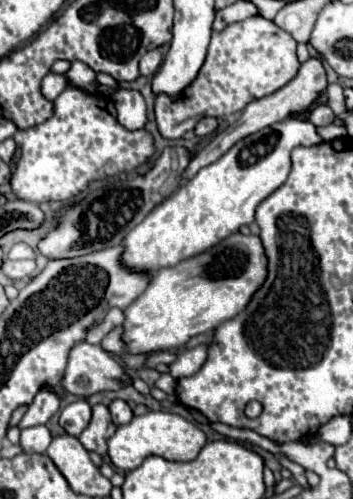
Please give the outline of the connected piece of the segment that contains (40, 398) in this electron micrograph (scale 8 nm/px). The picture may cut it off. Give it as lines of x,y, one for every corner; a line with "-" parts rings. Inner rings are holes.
43,386
39,388
39,392
35,394
33,402
29,404
23,420
19,422
19,428
29,428
29,426
37,426
37,424
45,424
61,406
61,398
49,388

